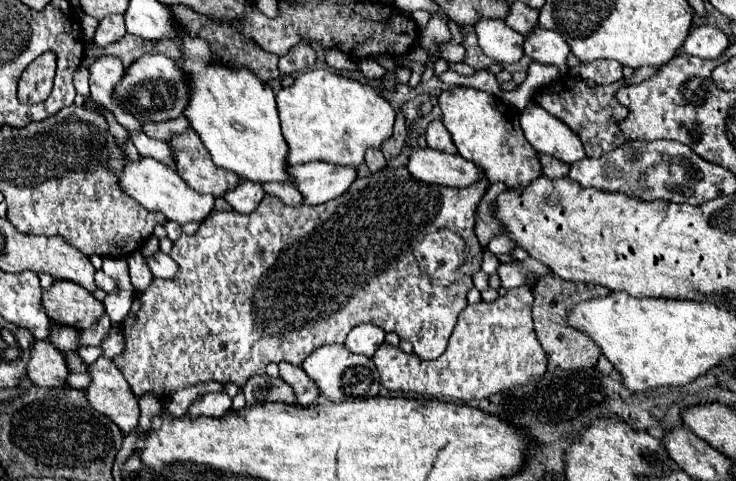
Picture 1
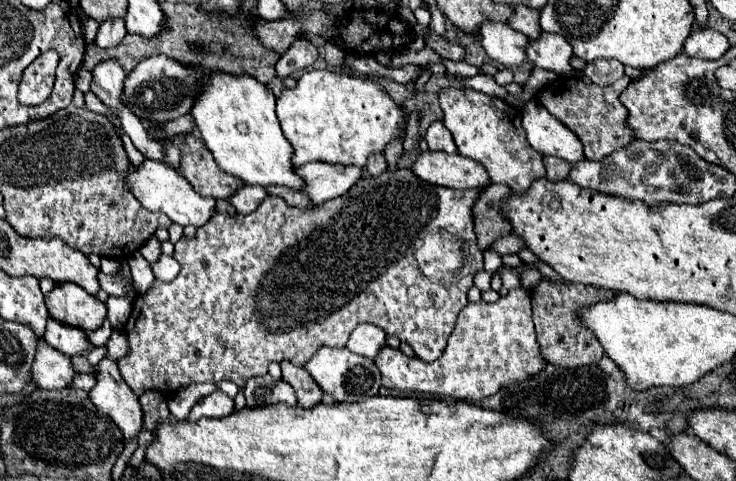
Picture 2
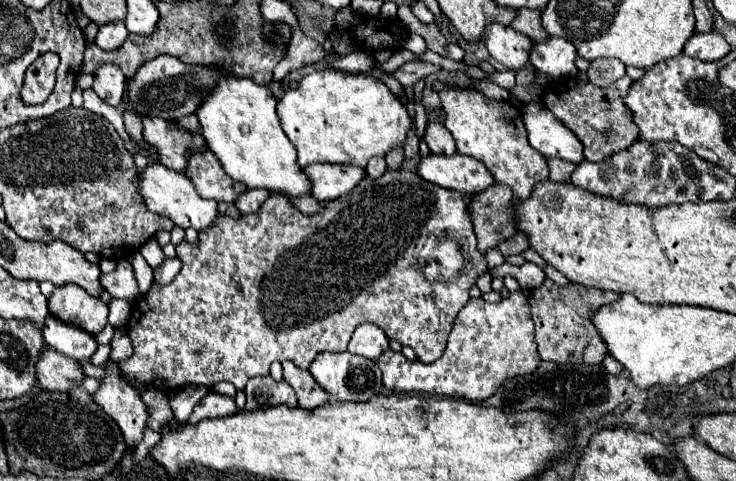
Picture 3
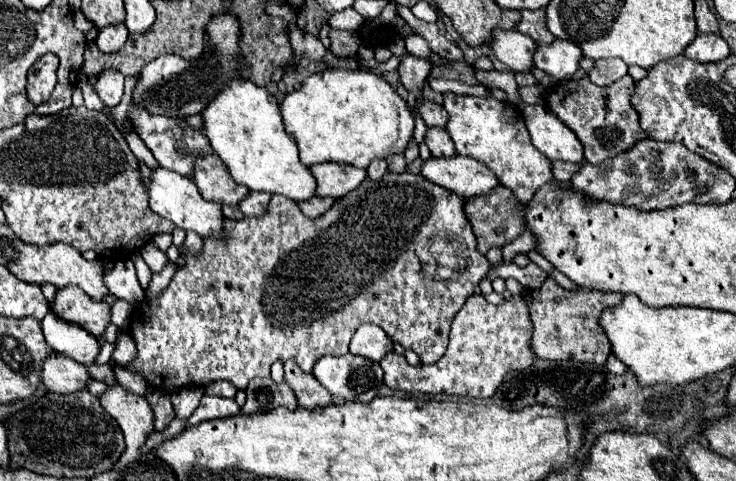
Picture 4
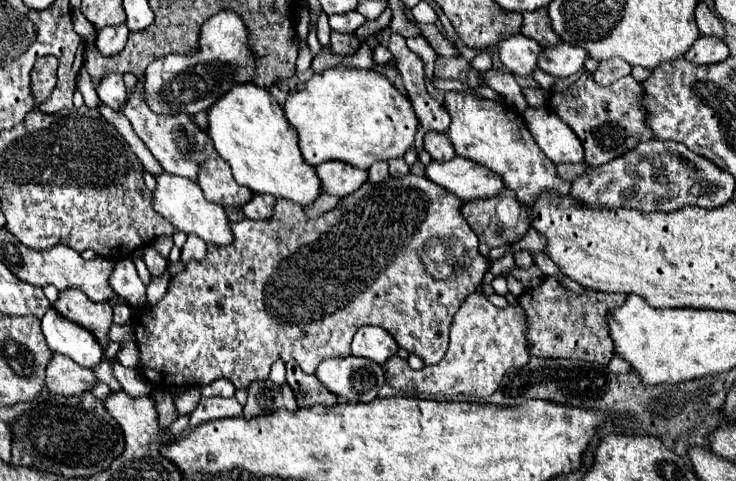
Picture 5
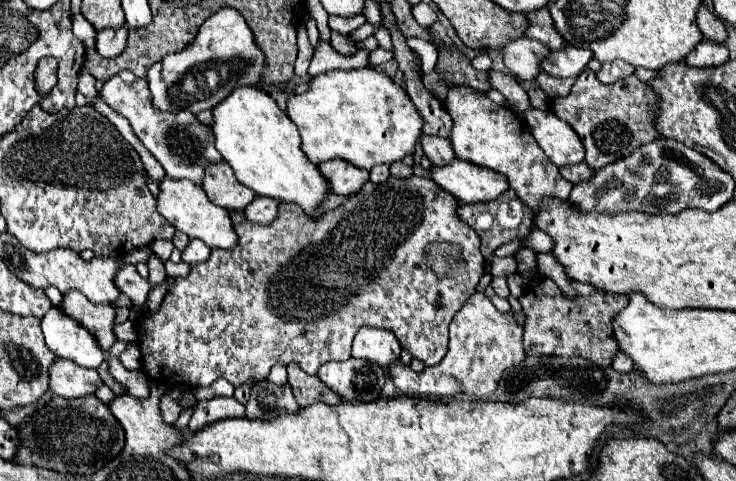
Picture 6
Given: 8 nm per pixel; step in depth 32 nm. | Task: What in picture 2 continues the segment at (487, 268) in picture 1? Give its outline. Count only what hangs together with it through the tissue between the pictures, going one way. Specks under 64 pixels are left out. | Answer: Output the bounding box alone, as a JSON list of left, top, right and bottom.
[484,248,502,274]

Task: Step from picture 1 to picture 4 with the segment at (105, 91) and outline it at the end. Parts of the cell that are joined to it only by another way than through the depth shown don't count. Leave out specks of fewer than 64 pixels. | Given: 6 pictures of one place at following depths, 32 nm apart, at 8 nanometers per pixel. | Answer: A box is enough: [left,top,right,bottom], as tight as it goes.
[94,70,124,106]

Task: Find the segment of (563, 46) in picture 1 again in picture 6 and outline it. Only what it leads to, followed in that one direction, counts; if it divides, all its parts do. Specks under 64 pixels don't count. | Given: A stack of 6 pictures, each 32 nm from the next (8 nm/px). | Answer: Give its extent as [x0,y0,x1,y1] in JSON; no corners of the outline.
[542,46,592,78]

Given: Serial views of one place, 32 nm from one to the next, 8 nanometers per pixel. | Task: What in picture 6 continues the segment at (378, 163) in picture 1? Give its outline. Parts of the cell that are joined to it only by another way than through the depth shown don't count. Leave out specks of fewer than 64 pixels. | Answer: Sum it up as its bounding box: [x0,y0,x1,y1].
[370,164,390,184]

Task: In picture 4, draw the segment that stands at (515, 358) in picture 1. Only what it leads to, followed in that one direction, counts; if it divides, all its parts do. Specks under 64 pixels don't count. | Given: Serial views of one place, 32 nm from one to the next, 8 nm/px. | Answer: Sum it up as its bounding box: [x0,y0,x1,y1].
[380,294,536,398]

